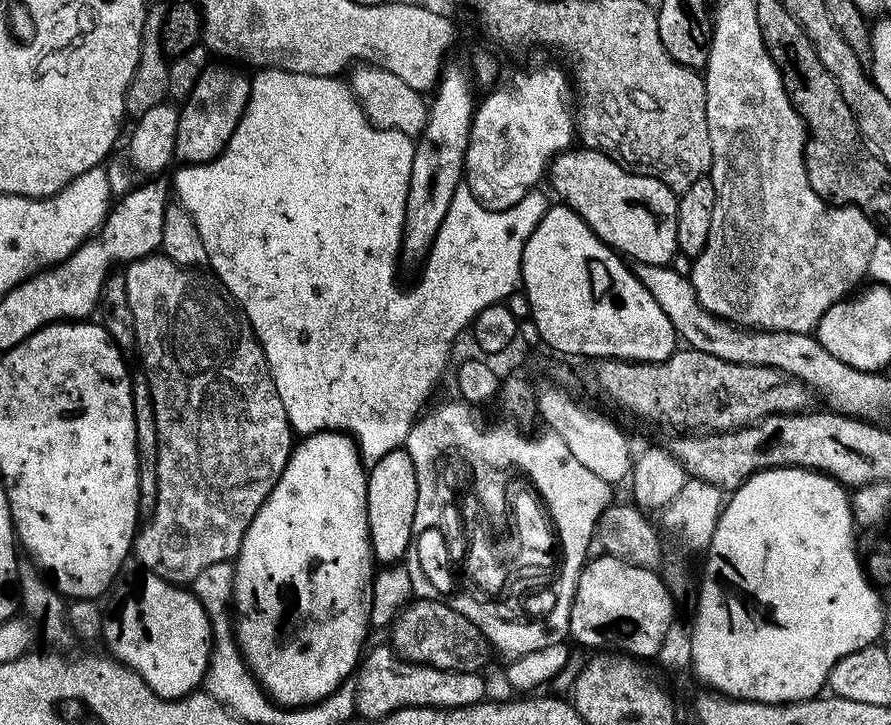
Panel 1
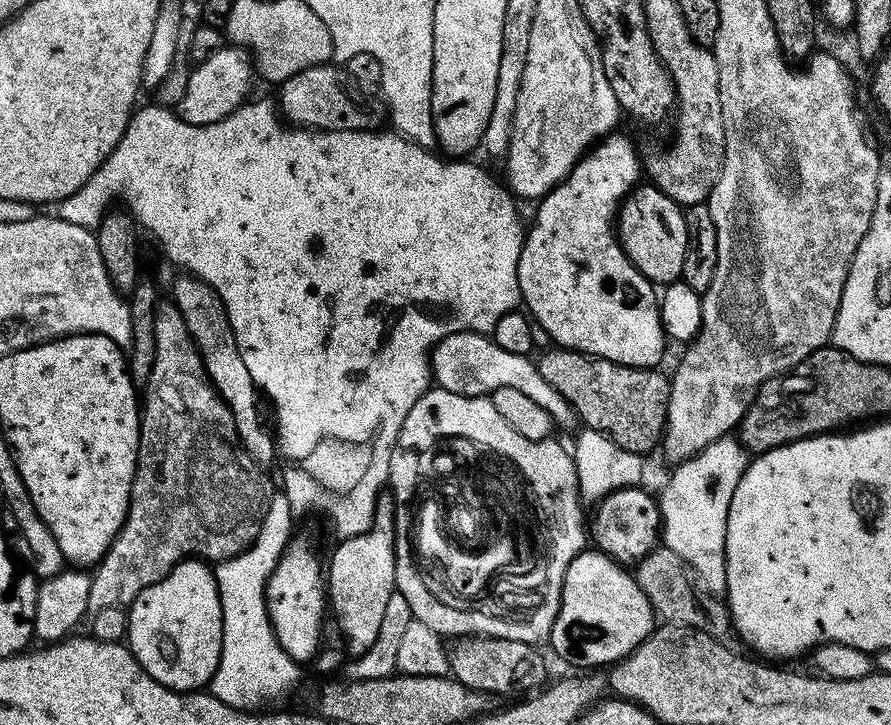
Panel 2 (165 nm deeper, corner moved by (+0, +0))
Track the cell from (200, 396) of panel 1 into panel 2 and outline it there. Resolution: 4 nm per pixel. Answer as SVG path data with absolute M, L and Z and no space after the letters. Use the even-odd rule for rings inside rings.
M171 302L161 303L154 318L154 370L150 374L147 384L142 388L142 419L140 421L140 441L136 451L136 473L132 483L132 493L128 503L128 516L124 520L124 525L120 528L116 540L109 548L104 559L95 565L91 573L90 598L88 599L89 609L93 613L102 610L106 606L128 606L135 600L136 595L142 590L146 590L151 584L156 584L159 580L164 580L172 573L172 568L185 558L199 558L205 562L223 562L232 556L237 556L254 542L262 522L266 518L268 508L272 504L274 489L272 480L267 476L265 469L256 463L255 457L251 455L236 439L236 427L234 418L230 414L228 405L216 392L211 380L208 378L208 371L204 369L204 360L200 357L200 352L196 349L196 343L192 340L190 330L186 328L186 322L182 314L176 309L176 305Z

